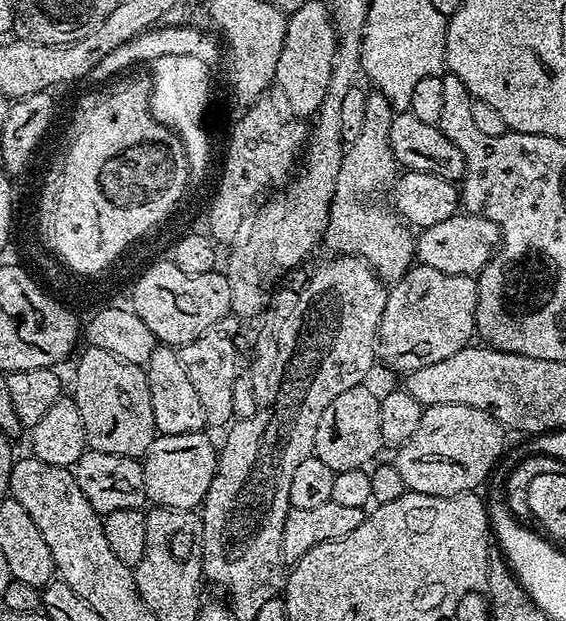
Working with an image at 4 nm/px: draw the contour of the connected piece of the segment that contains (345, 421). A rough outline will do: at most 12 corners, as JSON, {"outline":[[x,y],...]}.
{"outline":[[343,390],[319,414],[313,451],[333,472],[383,448],[378,393]]}

